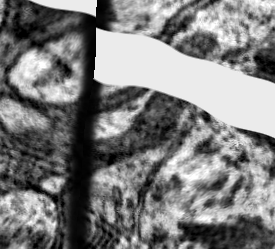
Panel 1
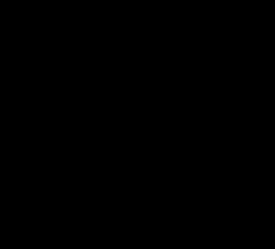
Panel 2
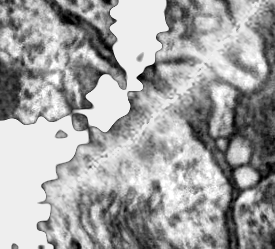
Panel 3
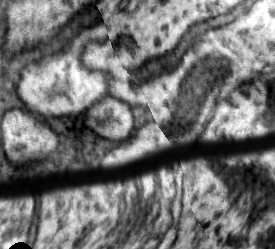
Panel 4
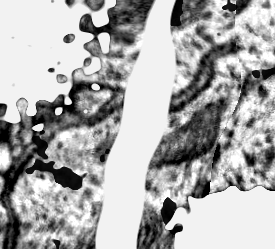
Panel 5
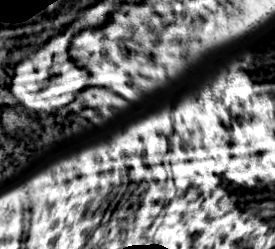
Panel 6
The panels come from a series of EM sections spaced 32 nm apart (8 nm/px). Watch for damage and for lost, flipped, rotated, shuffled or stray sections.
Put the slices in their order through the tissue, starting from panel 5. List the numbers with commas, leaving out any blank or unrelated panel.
5, 3, 6, 1, 4

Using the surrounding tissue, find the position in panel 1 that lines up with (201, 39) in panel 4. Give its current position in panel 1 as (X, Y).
(190, 18)

